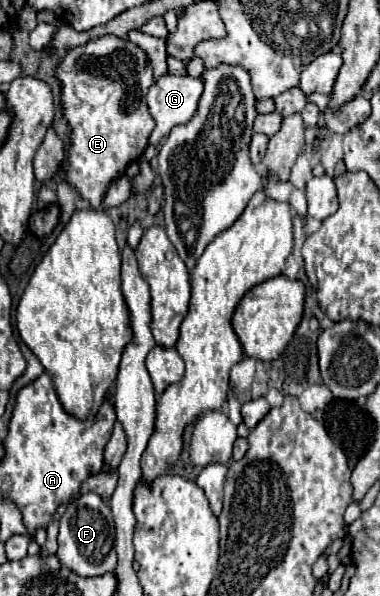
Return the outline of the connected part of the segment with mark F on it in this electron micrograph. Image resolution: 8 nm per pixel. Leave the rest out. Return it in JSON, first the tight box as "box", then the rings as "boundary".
{"box":[57,493,115,577],"boundary":[[[85,493],[67,507],[59,527],[57,557],[65,567],[83,577],[99,577],[107,571],[115,571],[115,521],[111,519],[109,505],[97,493]]]}

